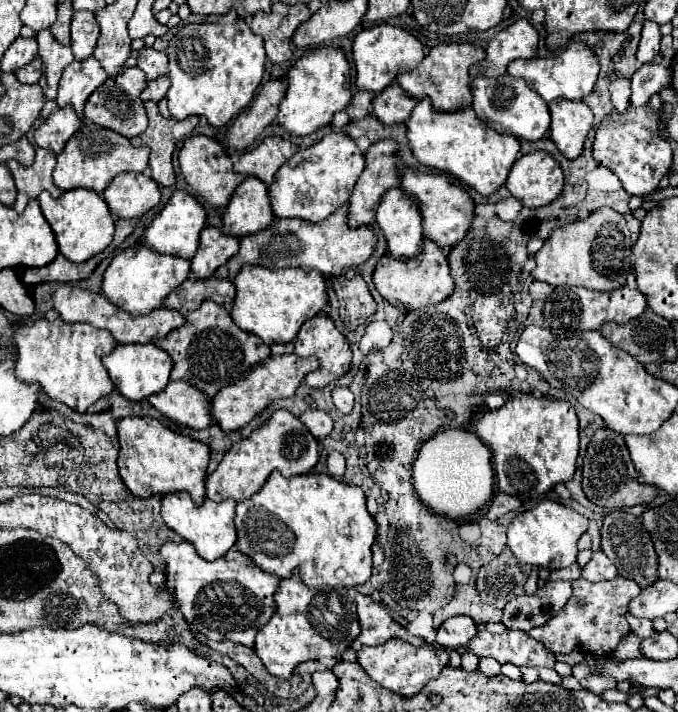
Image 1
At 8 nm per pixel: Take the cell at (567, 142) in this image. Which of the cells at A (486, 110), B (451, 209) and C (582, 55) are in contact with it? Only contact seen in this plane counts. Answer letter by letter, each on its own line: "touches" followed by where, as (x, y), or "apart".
A: touches (550, 119)
B: apart
C: touches (565, 99)

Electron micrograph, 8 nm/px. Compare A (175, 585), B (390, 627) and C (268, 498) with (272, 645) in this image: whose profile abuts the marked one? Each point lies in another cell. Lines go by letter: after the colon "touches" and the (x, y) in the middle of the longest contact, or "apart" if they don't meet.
A: touches (272, 615)
B: touches (359, 621)
C: touches (315, 586)

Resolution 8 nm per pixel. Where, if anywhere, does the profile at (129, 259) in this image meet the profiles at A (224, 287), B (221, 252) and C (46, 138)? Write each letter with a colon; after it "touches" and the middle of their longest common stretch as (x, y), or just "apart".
A: touches (176, 289)
B: touches (190, 267)
C: apart

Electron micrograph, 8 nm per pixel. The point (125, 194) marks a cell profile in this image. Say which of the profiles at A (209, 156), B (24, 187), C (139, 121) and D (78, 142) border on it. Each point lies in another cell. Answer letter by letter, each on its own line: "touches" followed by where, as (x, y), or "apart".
A: apart
B: apart
C: apart
D: touches (122, 173)

